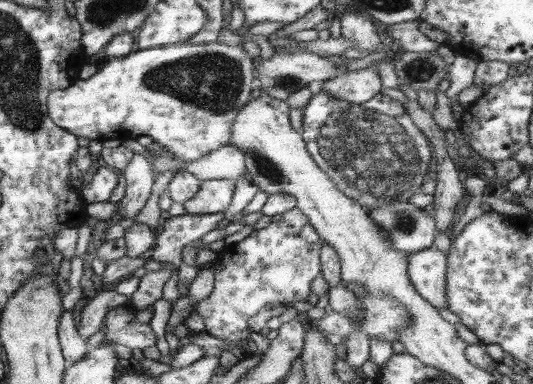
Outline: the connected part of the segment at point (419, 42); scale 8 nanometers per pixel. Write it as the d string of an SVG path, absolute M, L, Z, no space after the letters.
M420 21L402 22L388 25L388 35L398 43L399 51L431 52L440 50L441 46L423 34L418 26Z

